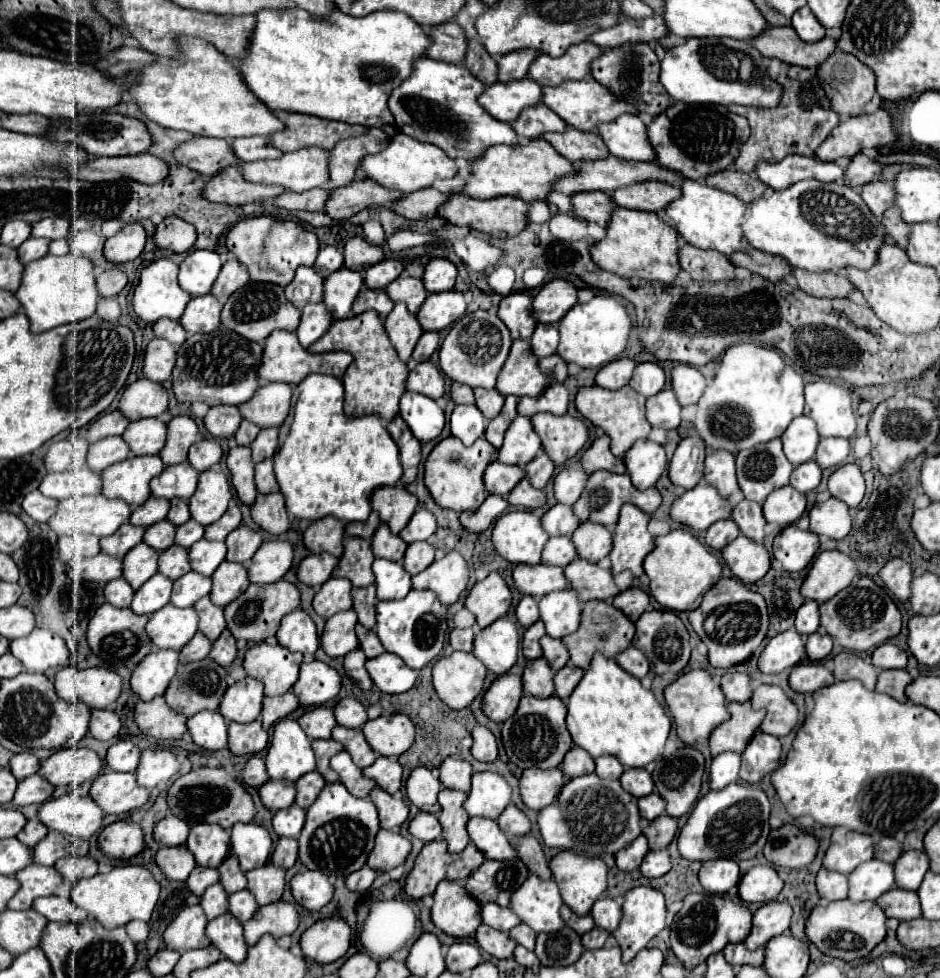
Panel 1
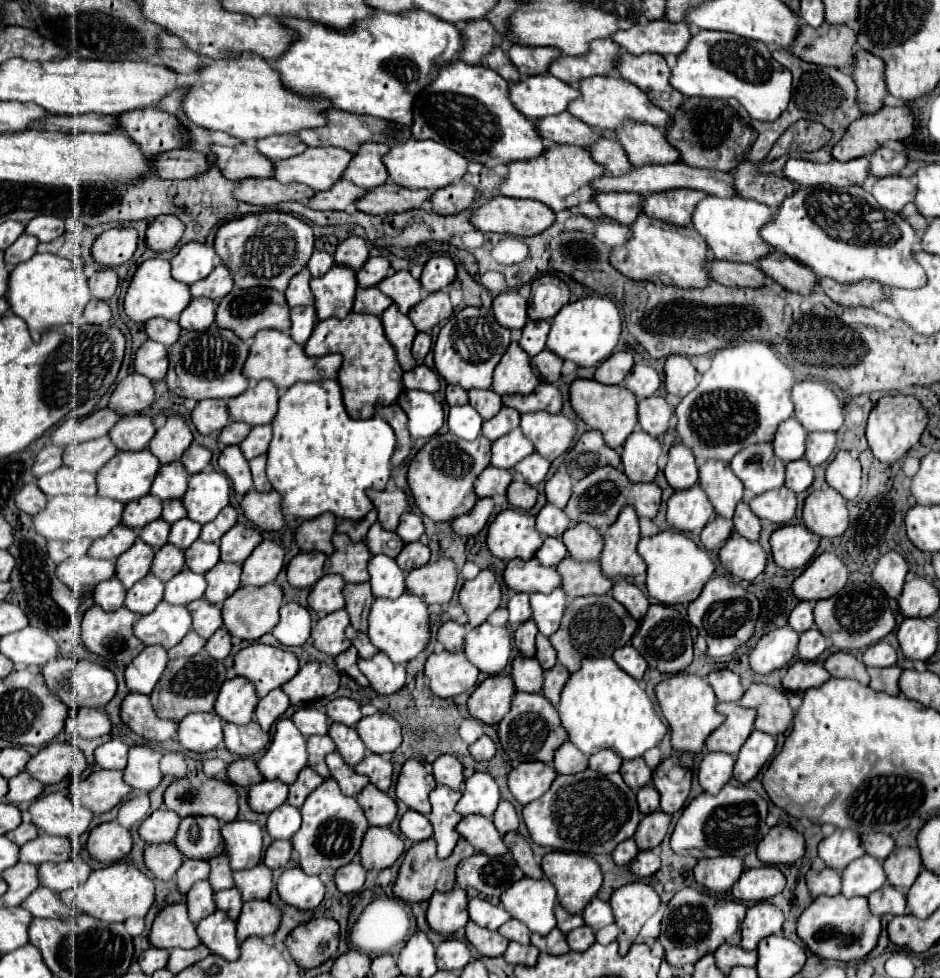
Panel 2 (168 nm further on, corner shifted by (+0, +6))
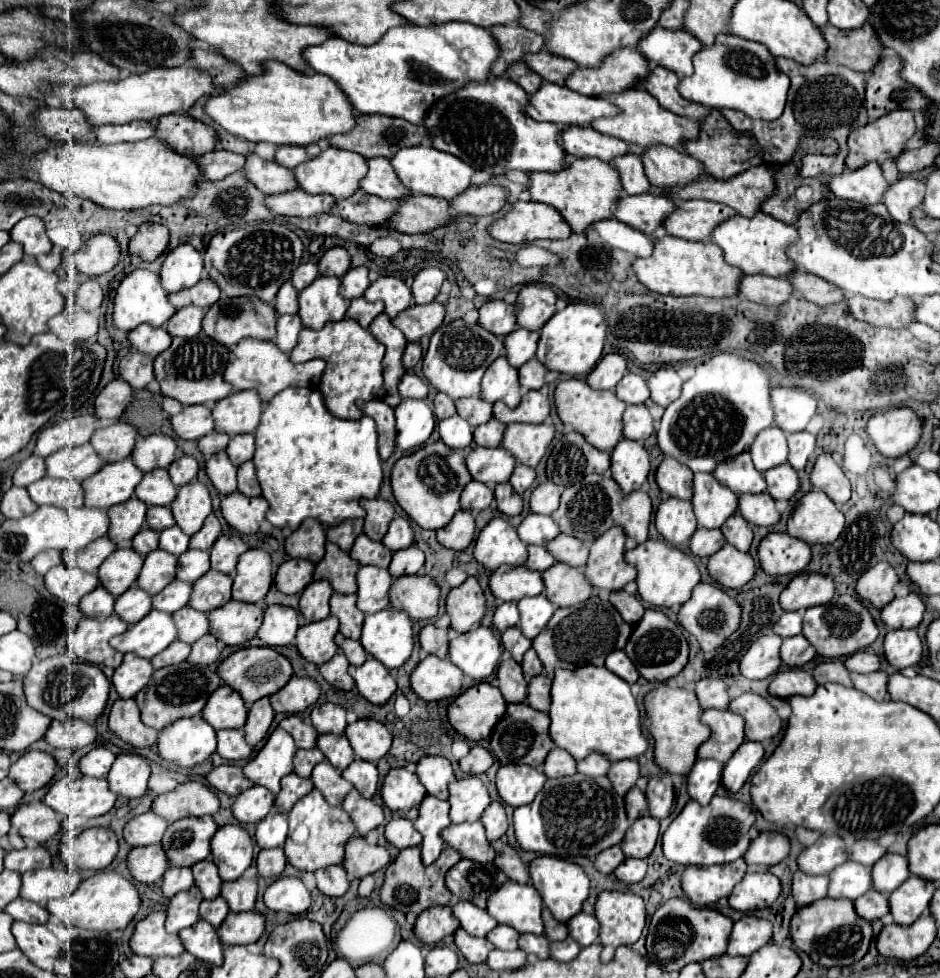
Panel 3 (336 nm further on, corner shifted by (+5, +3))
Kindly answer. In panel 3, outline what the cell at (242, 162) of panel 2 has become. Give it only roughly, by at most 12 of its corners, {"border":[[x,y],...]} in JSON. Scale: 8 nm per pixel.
{"border":[[246,156],[242,172],[264,194],[298,188],[292,170]]}

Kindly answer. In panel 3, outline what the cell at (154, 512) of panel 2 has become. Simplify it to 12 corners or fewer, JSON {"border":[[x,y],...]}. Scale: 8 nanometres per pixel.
{"border":[[138,498],[108,510],[108,536],[118,544],[144,526],[148,506]]}

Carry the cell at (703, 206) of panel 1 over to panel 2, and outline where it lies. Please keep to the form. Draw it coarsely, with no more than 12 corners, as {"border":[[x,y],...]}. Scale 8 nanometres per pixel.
{"border":[[743,197],[699,201],[693,227],[715,259],[759,263],[773,211]]}

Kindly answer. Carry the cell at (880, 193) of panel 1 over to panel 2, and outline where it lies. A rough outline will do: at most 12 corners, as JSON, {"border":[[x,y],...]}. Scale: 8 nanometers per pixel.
{"border":[[901,175],[877,179],[871,193],[883,209],[901,213],[917,185]]}

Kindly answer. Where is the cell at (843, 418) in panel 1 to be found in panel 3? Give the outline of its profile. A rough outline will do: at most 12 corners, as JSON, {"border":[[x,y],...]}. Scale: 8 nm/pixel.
{"border":[[774,388],[776,426],[806,430],[818,412],[816,396],[802,388]]}

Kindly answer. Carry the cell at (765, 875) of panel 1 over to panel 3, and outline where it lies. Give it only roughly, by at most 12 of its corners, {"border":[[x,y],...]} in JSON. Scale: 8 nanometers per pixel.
{"border":[[748,872],[728,896],[734,910],[770,906],[780,880]]}

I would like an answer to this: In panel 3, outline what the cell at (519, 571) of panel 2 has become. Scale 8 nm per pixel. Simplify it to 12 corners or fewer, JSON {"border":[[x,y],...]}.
{"border":[[500,566],[490,590],[502,602],[518,602],[544,590],[540,572]]}

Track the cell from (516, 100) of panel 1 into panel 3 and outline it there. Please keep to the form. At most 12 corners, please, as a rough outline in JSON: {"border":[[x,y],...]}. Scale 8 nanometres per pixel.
{"border":[[542,82],[526,104],[534,120],[588,126],[616,106]]}

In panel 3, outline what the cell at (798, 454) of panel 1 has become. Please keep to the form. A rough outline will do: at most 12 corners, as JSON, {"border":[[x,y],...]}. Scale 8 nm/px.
{"border":[[762,430],[750,448],[760,472],[788,460],[786,434]]}

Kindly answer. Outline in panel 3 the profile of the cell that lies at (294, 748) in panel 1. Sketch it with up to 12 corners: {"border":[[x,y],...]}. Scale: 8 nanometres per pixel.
{"border":[[276,728],[244,774],[272,794],[294,772],[296,744]]}

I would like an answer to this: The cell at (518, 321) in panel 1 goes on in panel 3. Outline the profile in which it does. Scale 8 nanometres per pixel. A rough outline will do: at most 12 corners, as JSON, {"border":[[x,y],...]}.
{"border":[[490,300],[478,324],[496,336],[518,328],[516,306]]}

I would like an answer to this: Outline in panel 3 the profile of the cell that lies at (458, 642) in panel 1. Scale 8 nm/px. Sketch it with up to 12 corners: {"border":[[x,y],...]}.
{"border":[[432,624],[420,630],[420,646],[438,658],[448,656],[448,630]]}

